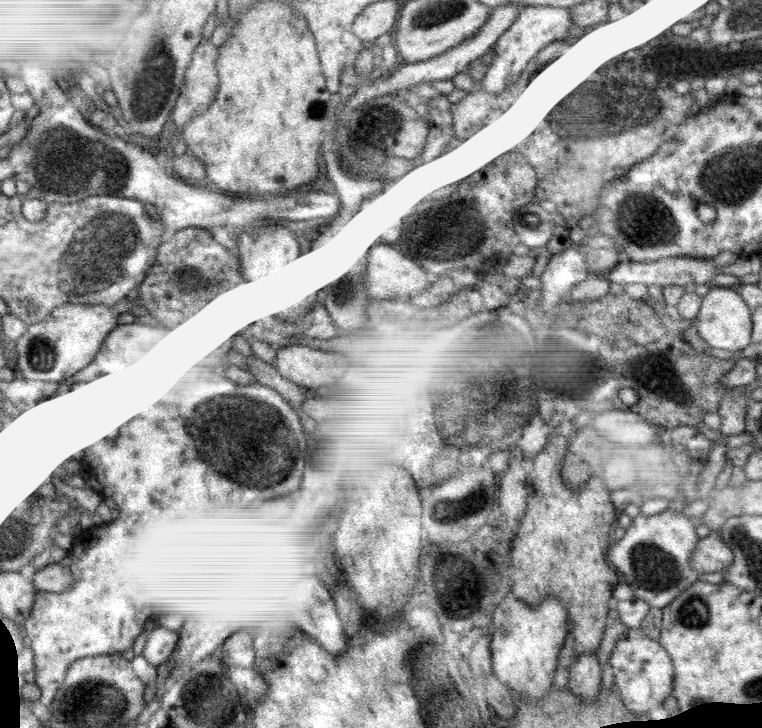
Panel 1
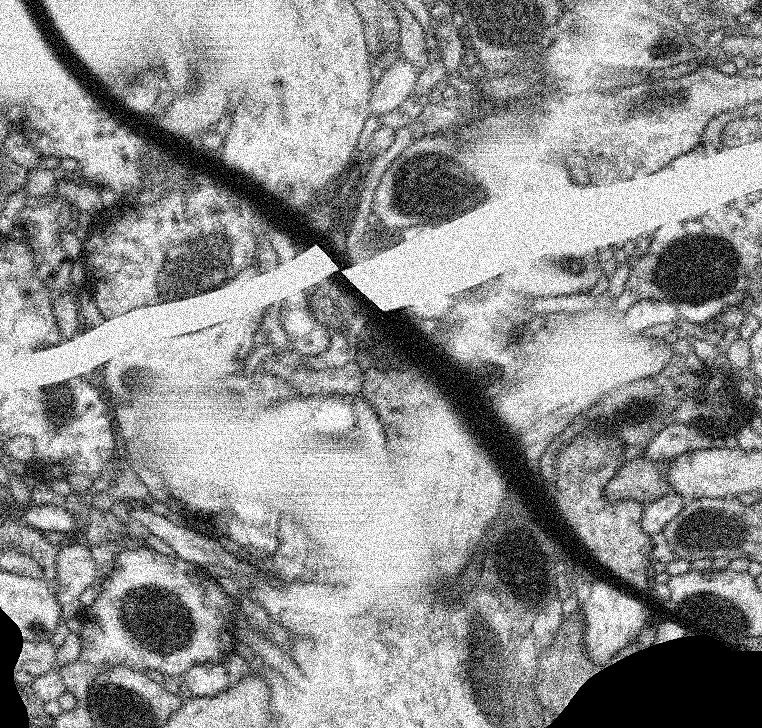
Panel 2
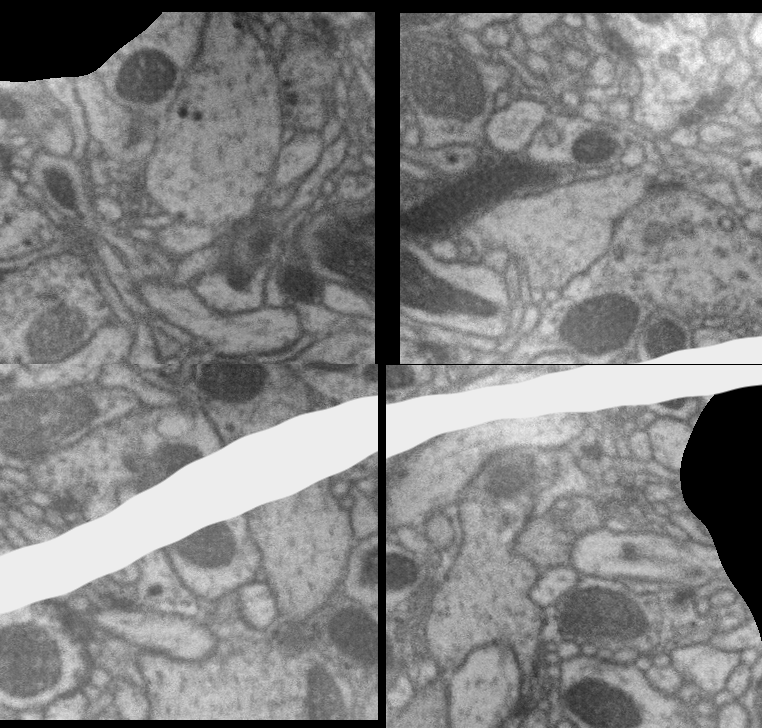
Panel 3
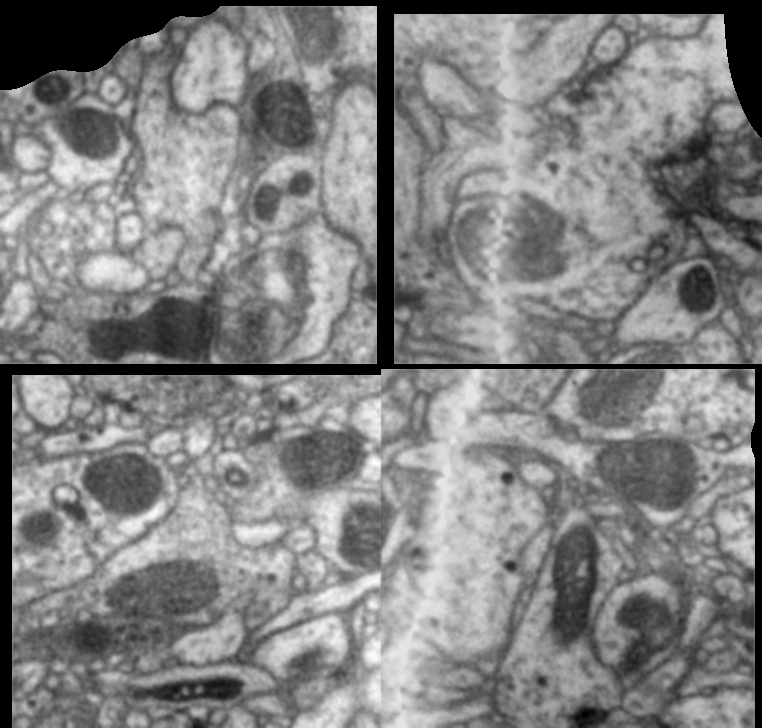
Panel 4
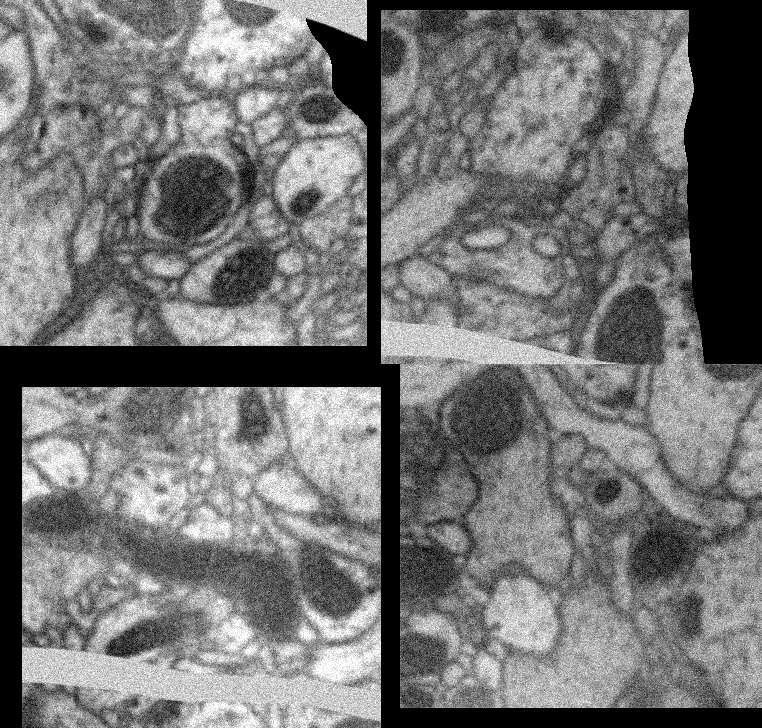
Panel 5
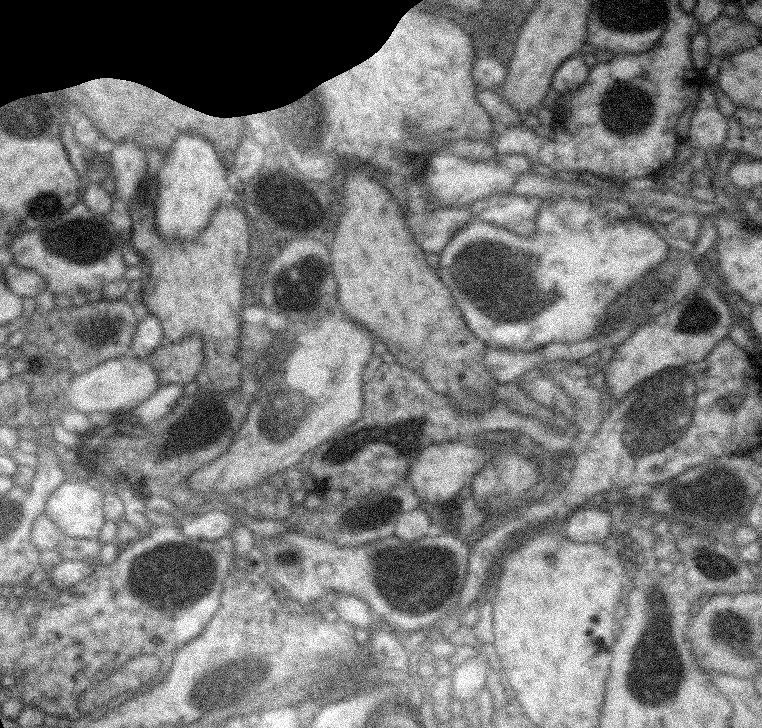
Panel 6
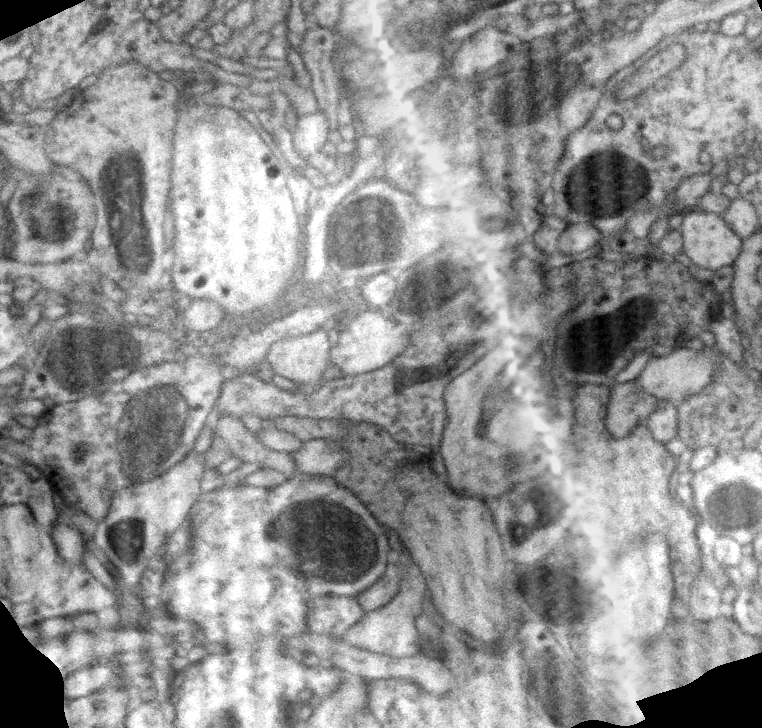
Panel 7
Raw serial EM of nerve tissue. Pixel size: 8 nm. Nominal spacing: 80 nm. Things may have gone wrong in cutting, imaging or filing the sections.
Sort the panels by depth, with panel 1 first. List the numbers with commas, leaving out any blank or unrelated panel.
1, 4, 7, 6, 2, 3, 5

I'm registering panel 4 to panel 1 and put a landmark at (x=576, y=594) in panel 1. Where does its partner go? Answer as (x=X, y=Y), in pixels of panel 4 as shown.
(x=171, y=106)

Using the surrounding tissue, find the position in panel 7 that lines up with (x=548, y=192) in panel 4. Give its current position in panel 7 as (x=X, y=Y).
(x=297, y=593)

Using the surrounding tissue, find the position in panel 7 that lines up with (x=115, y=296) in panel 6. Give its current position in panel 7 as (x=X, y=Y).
(x=703, y=457)

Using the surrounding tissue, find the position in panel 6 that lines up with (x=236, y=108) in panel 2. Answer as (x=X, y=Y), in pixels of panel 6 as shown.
(x=622, y=613)

